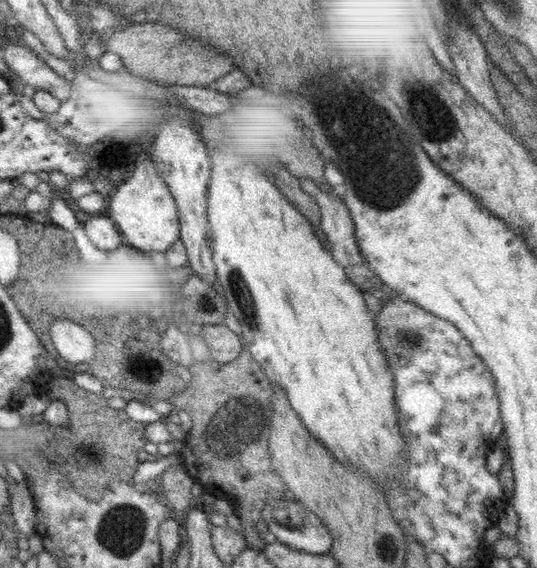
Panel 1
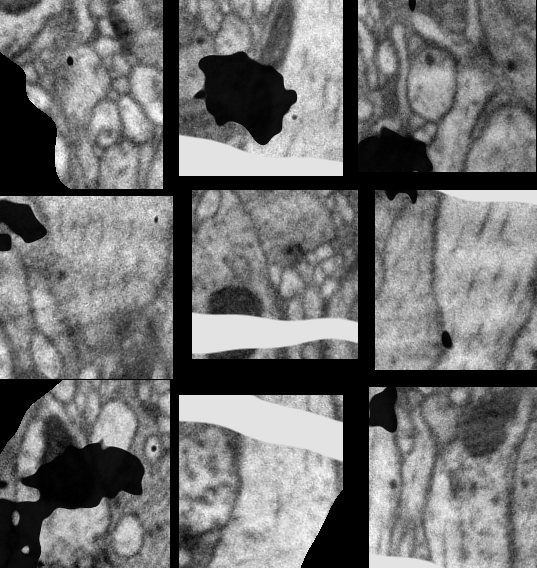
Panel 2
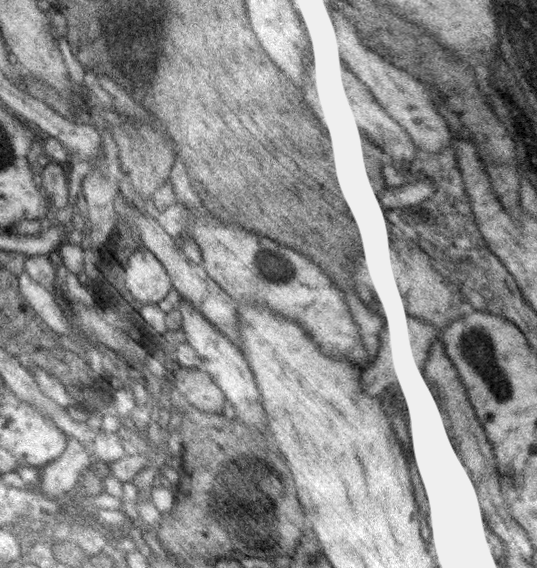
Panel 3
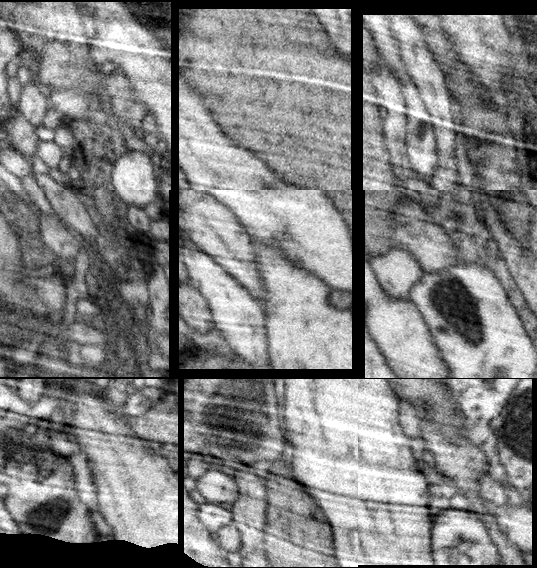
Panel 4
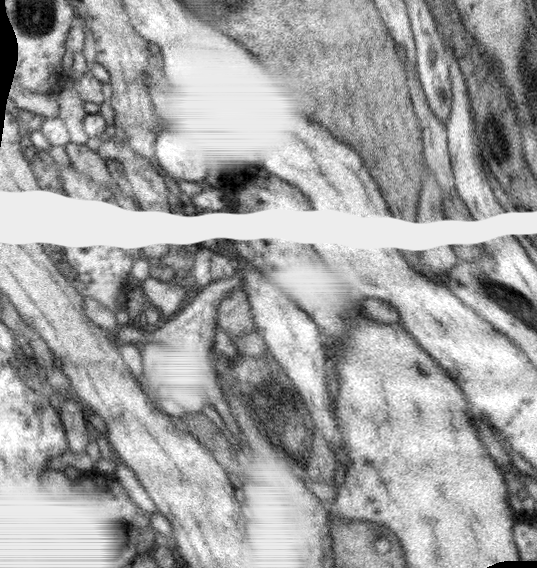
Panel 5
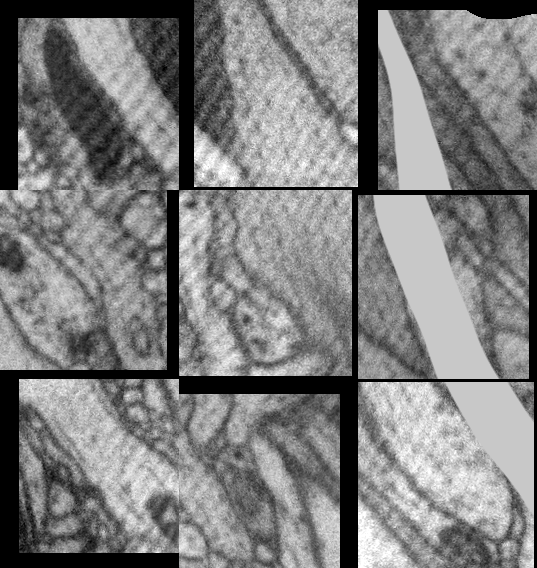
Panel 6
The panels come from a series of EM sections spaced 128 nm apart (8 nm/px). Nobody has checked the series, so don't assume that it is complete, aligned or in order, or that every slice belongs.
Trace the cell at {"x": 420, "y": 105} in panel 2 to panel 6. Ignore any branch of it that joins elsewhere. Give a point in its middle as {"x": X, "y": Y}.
{"x": 144, "y": 221}

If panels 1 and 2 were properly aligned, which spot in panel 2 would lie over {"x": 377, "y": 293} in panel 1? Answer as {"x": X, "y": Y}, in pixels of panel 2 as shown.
{"x": 408, "y": 506}

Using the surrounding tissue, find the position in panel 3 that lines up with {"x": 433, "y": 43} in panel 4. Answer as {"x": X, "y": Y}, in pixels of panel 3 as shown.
{"x": 436, "y": 101}

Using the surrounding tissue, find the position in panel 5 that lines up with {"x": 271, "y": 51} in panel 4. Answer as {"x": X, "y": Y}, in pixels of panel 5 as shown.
{"x": 326, "y": 16}

